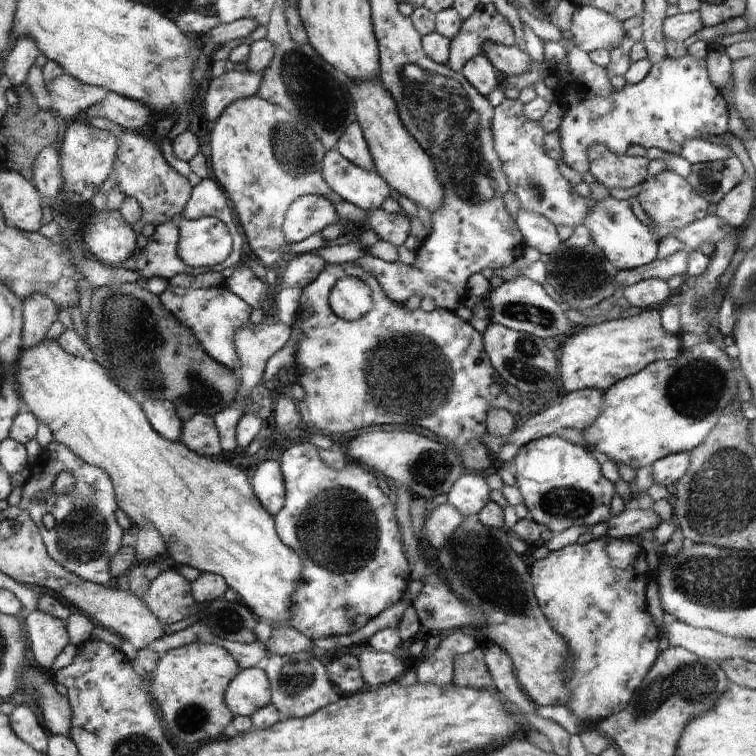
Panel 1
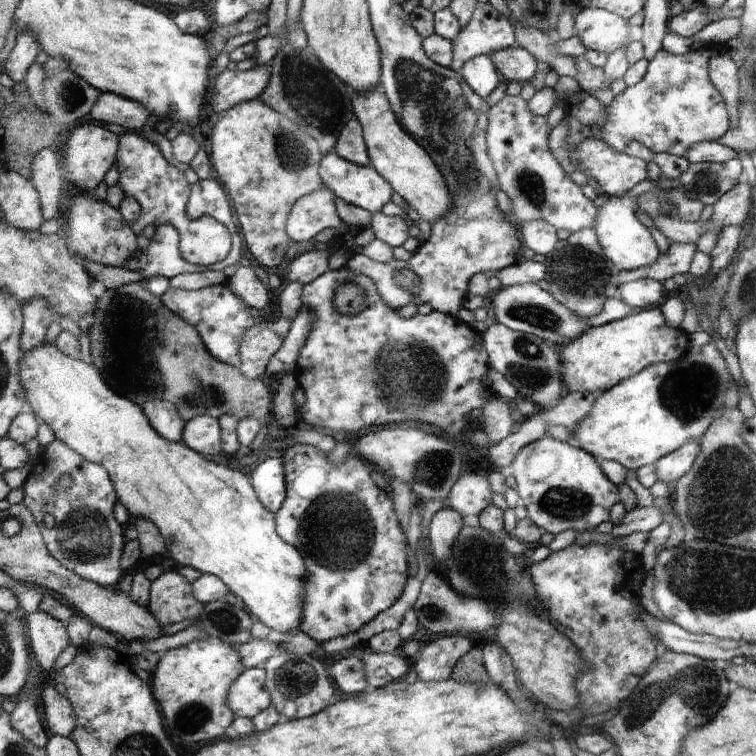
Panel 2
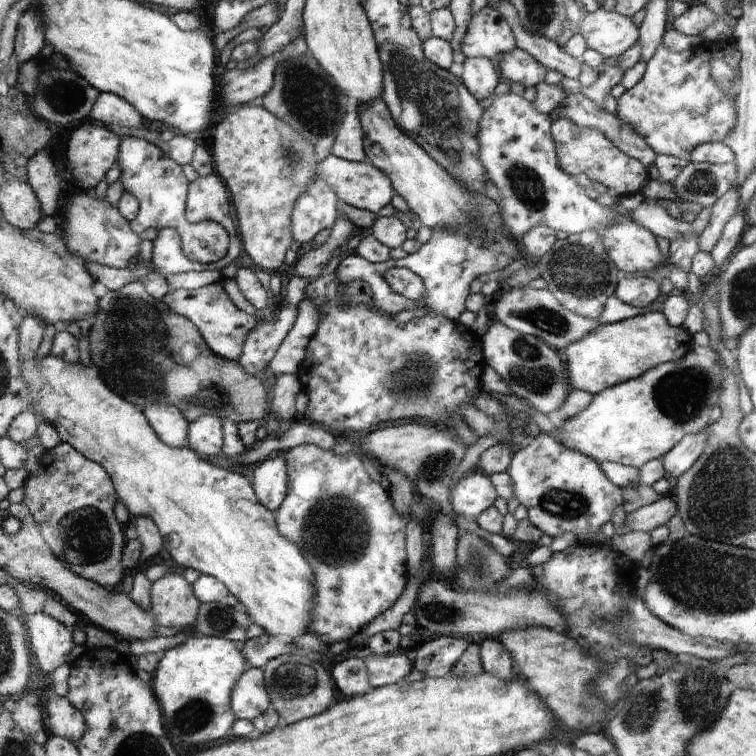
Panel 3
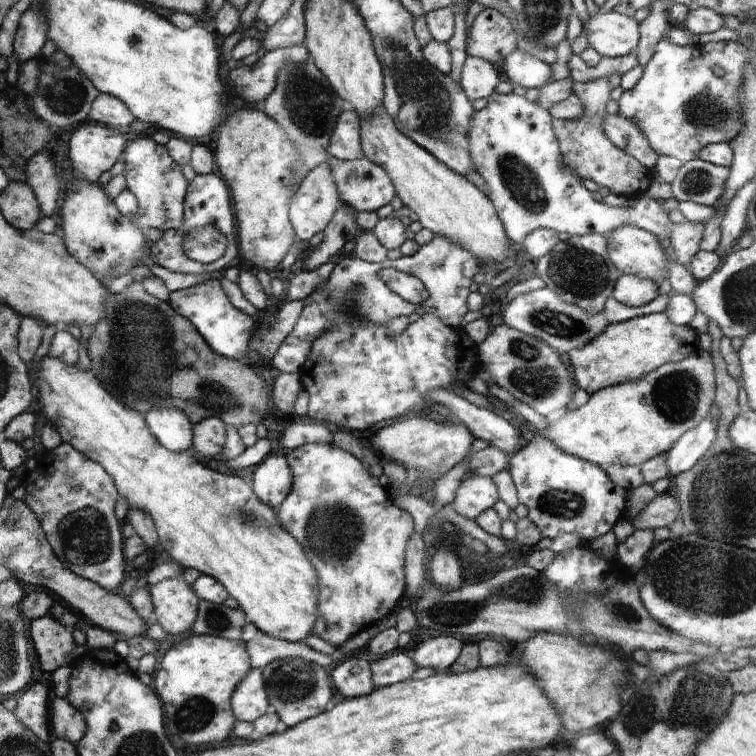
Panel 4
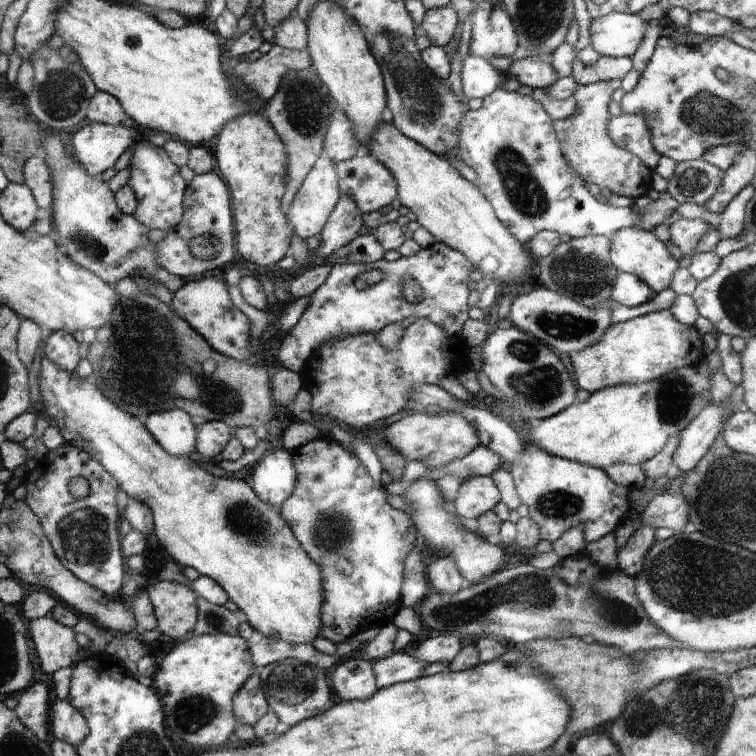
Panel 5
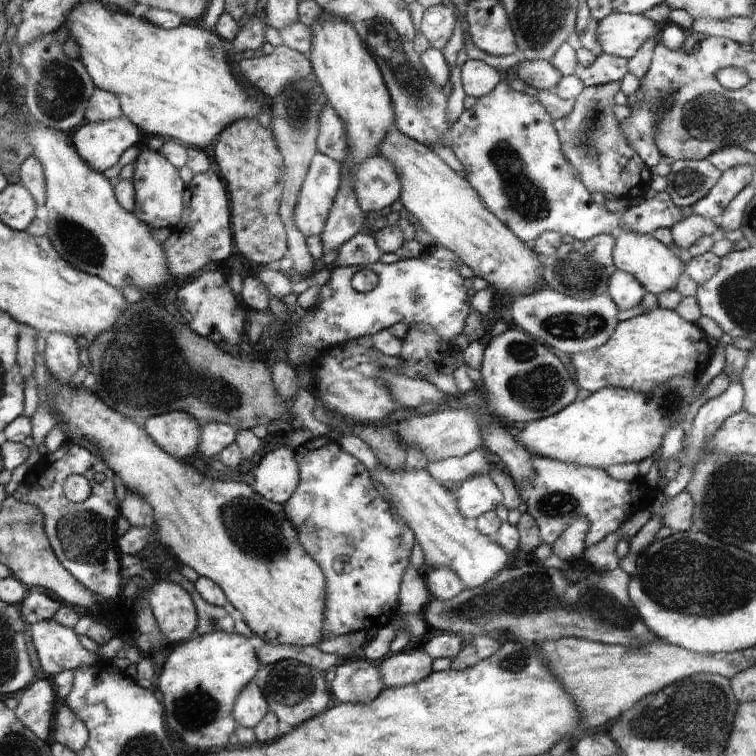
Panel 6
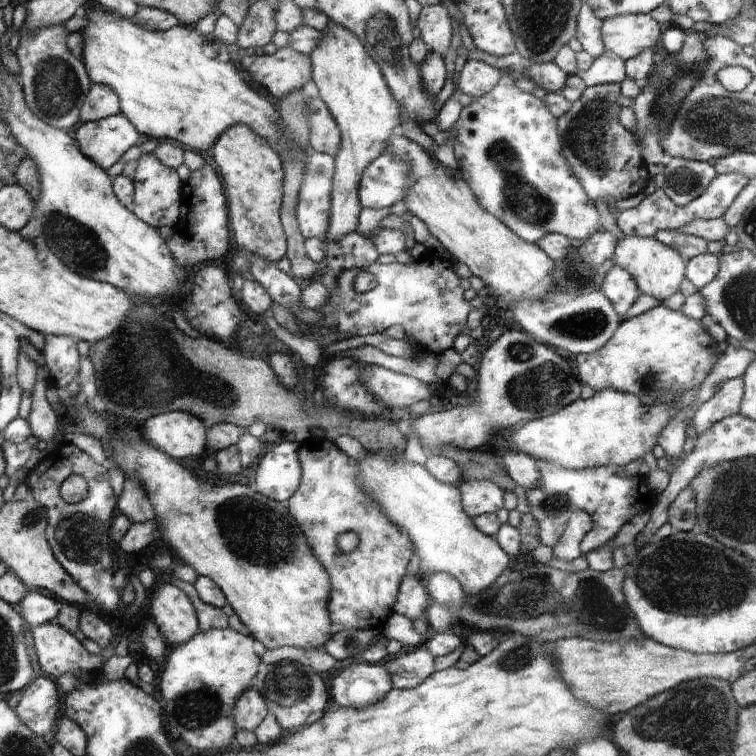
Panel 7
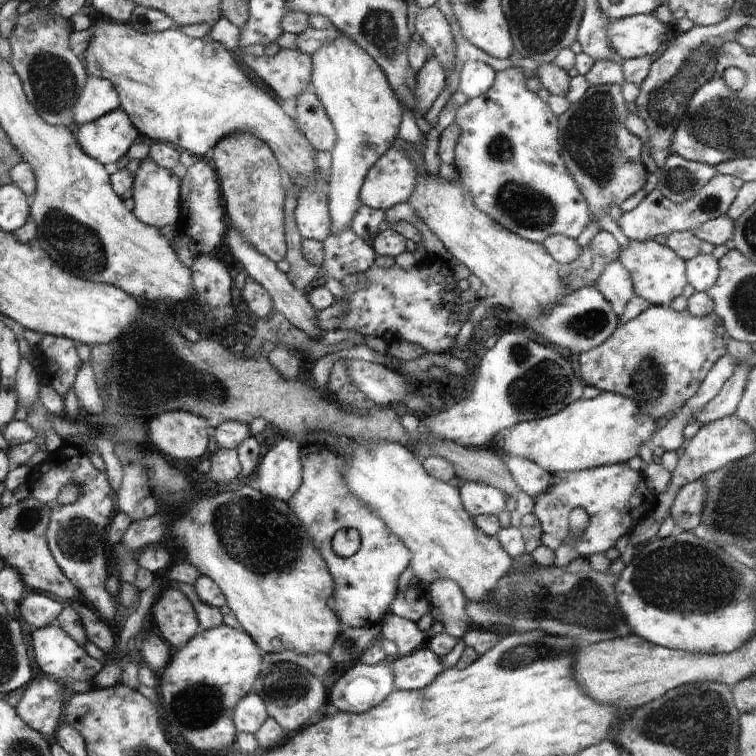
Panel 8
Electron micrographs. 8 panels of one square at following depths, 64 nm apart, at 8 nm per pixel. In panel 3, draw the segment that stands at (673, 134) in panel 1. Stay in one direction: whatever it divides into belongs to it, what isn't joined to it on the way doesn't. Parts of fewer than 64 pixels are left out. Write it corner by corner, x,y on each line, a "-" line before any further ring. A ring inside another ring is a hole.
733,40
698,44
681,52
660,45
646,63
644,76
617,98
616,118
622,126
634,128
656,154
672,155
688,162
700,145
723,142
735,128
738,115
722,84
712,78
712,60
724,60
738,68
741,54

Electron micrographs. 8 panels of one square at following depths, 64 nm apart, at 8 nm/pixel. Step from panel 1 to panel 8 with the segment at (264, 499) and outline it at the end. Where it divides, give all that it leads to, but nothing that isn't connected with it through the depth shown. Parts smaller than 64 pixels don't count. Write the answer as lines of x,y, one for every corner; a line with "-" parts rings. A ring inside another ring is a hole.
283,439
261,458
253,477
256,490
265,495
291,501
303,482
301,445
290,439

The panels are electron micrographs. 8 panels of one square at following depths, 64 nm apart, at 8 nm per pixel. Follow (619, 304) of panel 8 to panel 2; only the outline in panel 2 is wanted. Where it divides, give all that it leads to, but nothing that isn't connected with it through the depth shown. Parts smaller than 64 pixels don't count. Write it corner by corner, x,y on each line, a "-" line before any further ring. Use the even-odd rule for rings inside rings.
653,277
619,284
617,296
631,308
649,309
659,306
667,298
667,291
664,283

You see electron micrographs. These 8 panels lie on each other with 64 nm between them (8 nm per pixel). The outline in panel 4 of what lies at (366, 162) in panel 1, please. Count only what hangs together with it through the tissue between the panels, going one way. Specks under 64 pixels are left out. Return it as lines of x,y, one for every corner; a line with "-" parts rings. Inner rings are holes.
353,109
342,111
336,120
336,126
334,126
328,145
328,153
332,157
349,161
364,156
361,148
360,124
361,119

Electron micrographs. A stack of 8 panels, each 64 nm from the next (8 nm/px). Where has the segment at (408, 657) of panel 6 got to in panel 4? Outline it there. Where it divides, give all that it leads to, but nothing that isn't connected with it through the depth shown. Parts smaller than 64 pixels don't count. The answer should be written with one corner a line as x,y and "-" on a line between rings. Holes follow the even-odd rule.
399,650
372,661
371,671
374,675
375,688
395,685
400,680
410,679
410,676
418,670
418,664
414,664
414,661

